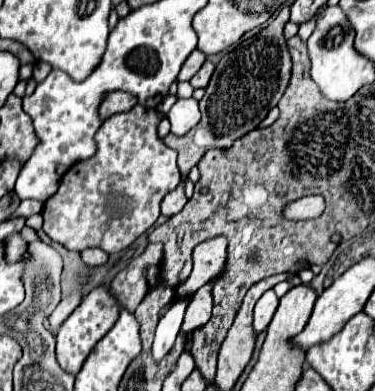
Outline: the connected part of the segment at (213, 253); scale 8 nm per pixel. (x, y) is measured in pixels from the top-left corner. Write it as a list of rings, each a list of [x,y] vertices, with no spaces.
[[[213,236],[205,242],[201,242],[193,250],[193,272],[187,280],[176,289],[176,295],[184,296],[197,292],[207,282],[215,280],[223,274],[223,266],[227,260],[227,238],[225,236]]]

